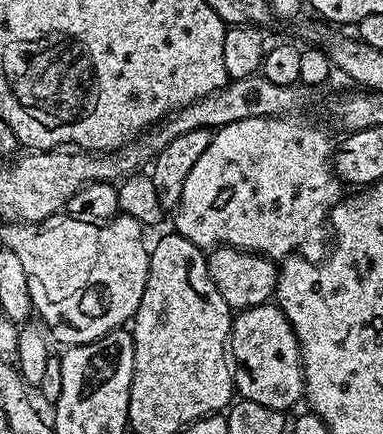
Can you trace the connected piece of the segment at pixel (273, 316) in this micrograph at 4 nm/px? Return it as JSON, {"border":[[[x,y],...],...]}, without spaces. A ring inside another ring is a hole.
{"border":[[[271,302],[241,309],[231,319],[228,356],[232,361],[234,387],[241,399],[260,402],[260,406],[268,406],[281,413],[285,413],[286,408],[292,407],[297,400],[303,399],[306,384],[303,382],[302,374],[302,351],[288,318],[278,309],[277,303]]]}

